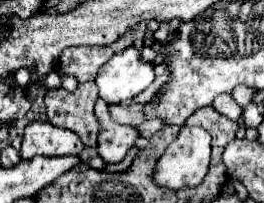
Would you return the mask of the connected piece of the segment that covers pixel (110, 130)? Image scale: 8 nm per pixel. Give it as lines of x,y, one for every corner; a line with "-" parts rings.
97,99
95,113
97,113
97,119
101,121
101,133
97,139
99,155
107,163
117,163
127,155
127,151
135,145
135,141
141,135
139,135
137,127
133,127
133,125
119,125
119,123
111,121
107,105
101,99

